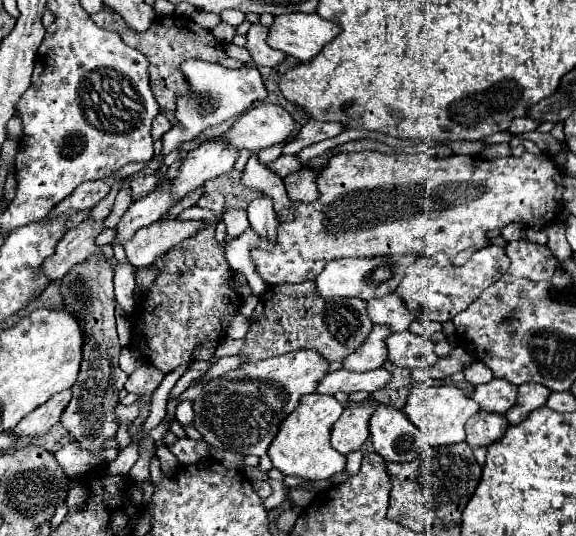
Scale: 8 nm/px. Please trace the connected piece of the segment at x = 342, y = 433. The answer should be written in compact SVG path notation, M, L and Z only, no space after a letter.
M368 397L356 407L346 407L332 427L332 447L344 455L362 447L368 437L368 421L378 407L374 397Z

